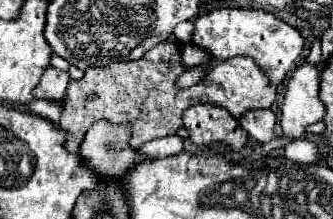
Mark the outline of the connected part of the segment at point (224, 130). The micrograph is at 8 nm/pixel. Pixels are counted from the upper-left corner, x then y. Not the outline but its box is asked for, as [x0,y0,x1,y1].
[184,105,248,151]

